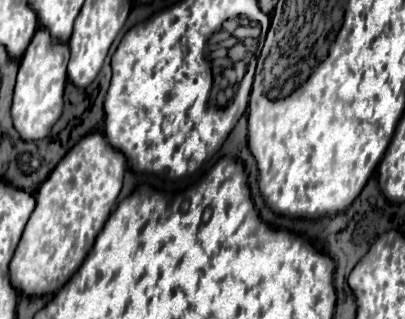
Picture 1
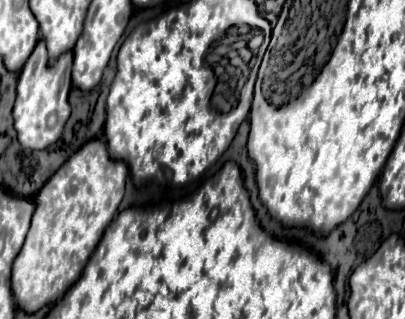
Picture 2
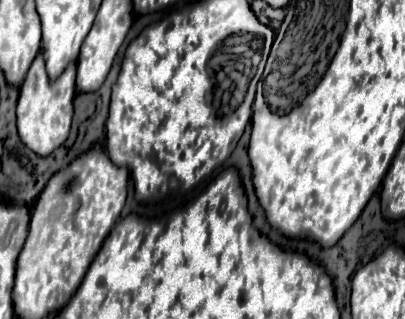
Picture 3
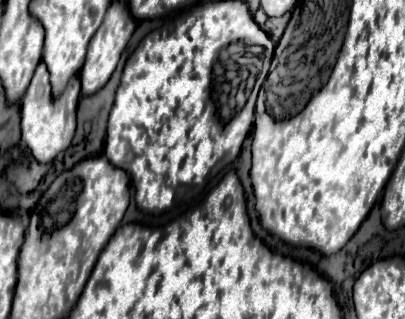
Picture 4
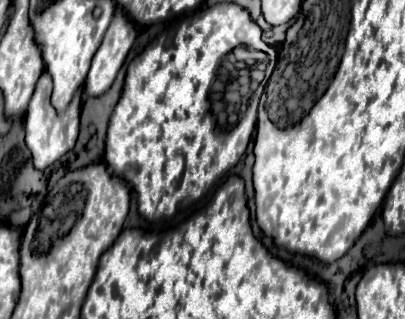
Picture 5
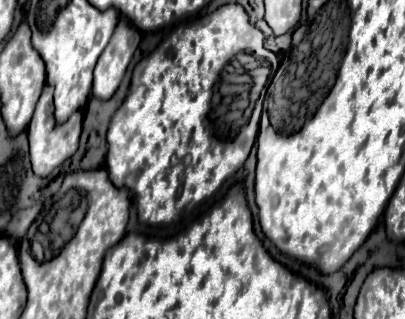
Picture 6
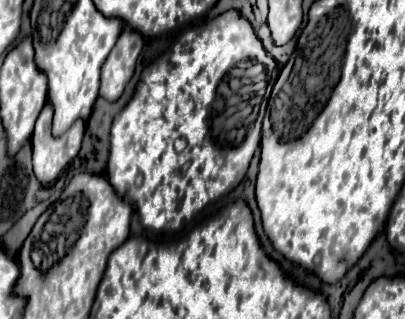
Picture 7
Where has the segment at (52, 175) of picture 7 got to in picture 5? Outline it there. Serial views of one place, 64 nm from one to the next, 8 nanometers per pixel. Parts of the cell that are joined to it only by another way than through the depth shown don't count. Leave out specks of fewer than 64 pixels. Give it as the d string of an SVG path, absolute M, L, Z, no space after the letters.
M44 70L40 74L40 80L36 82L32 100L28 104L28 110L24 114L24 130L26 130L26 146L32 152L32 160L34 166L38 170L48 168L50 164L54 164L62 154L66 154L68 150L74 148L74 142L78 138L78 118L80 118L80 96L82 92L76 92L76 96L72 98L72 104L68 104L68 108L64 112L56 112L50 104L50 94L52 94L52 78L48 76L48 72Z

